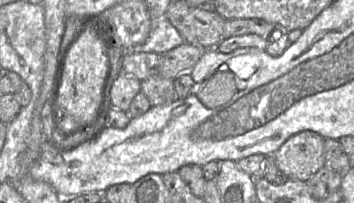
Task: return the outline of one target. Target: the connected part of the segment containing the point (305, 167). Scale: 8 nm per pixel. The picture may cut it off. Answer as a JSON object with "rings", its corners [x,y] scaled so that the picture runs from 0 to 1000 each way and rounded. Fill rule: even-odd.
{"rings":[[[862,640],[814,680],[771,773],[814,882],[867,897],[918,818],[918,680]]]}

